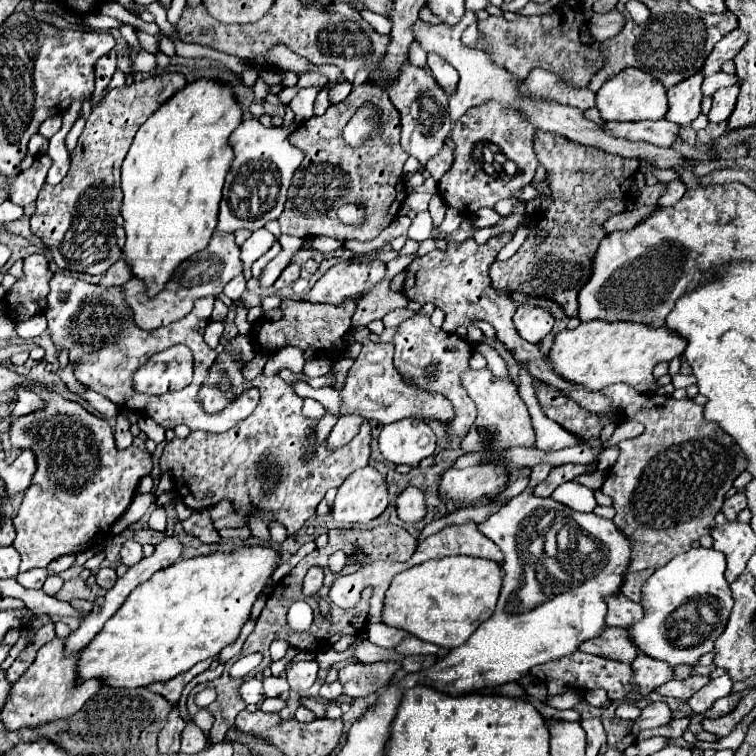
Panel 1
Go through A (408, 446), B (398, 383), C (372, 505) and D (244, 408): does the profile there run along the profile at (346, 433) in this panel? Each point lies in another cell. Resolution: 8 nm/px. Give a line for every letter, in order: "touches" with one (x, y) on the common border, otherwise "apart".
A: apart
B: touches (353, 414)
C: apart
D: apart

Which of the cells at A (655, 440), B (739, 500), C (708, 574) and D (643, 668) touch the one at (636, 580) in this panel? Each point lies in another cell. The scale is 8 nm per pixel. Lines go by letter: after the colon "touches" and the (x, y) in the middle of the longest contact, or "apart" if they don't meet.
A: touches (641, 570)
B: apart
C: touches (644, 584)
D: apart

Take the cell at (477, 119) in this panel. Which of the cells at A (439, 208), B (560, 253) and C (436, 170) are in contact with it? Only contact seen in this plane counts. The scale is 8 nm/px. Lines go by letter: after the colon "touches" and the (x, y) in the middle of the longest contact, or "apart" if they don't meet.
A: touches (443, 199)
B: touches (533, 146)
C: touches (451, 163)

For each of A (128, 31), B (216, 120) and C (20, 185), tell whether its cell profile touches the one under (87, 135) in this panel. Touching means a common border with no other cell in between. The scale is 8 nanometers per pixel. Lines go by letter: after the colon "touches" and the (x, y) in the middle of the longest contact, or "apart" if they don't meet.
A: apart
B: touches (133, 139)
C: touches (39, 192)

